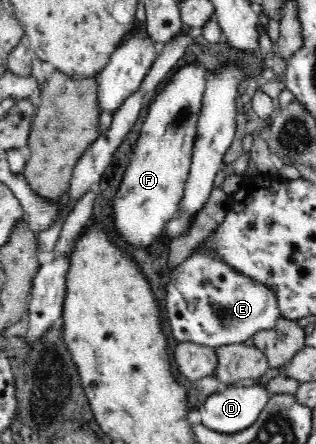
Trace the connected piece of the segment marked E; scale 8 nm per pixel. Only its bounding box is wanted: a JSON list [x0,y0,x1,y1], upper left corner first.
[166,249,281,348]

